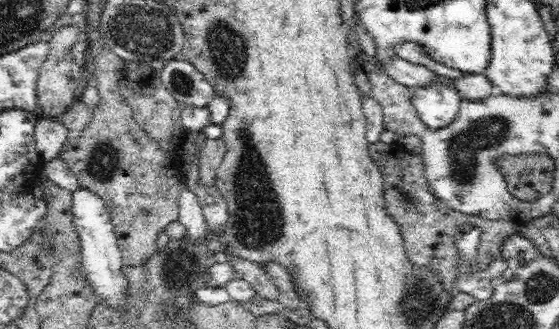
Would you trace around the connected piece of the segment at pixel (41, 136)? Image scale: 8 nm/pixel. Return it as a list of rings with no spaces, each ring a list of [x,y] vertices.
[[[39,116],[34,136],[35,146],[42,160],[46,162],[56,158],[64,144],[70,141],[69,134],[68,129],[59,120]]]

